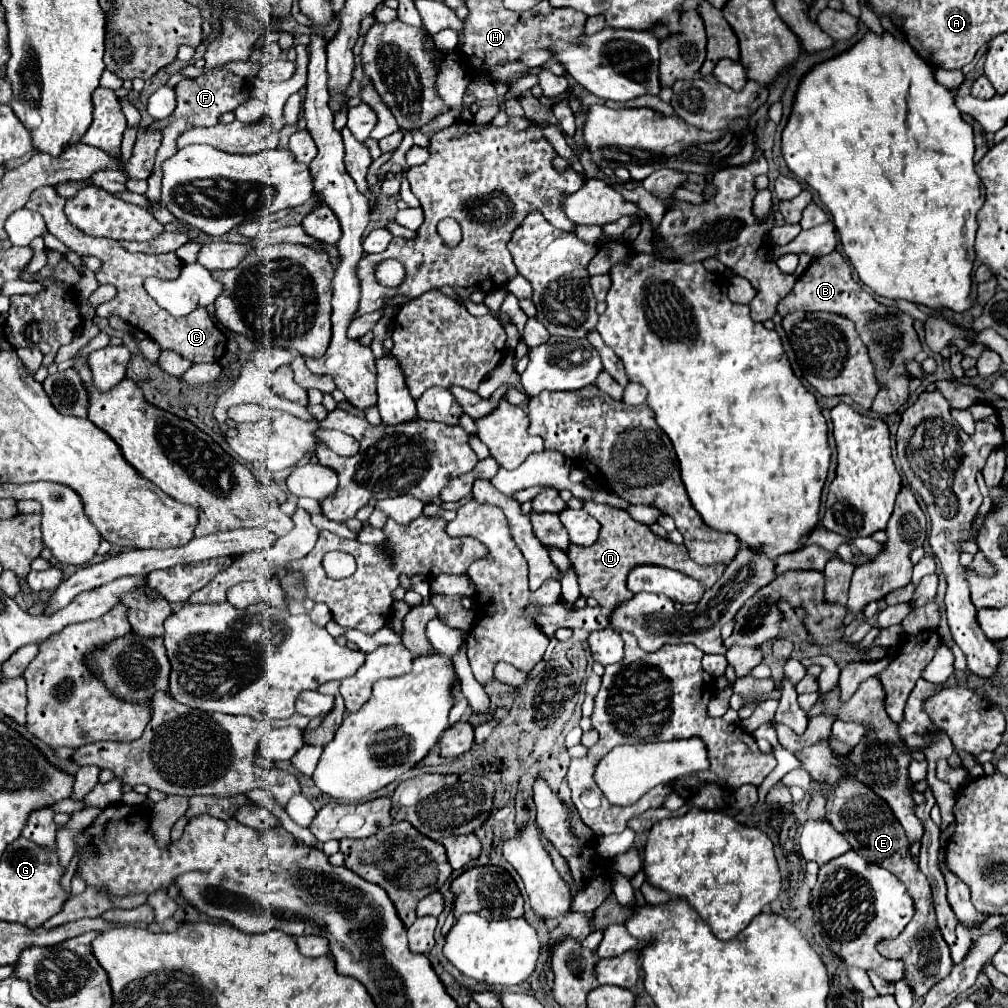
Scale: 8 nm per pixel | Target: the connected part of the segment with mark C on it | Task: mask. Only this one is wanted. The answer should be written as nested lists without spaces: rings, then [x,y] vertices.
[[[43,186],[37,188],[31,194],[31,200],[27,202],[25,208],[39,212],[45,218],[47,230],[59,238],[65,246],[69,246],[73,252],[77,252],[79,256],[95,256],[101,260],[101,268],[97,270],[97,280],[99,284],[111,284],[117,288],[117,294],[113,300],[101,304],[97,308],[97,316],[101,318],[109,318],[109,316],[119,316],[123,322],[131,324],[137,330],[143,330],[145,334],[149,334],[151,340],[155,340],[163,350],[175,350],[179,352],[183,358],[187,358],[189,362],[217,362],[227,348],[227,336],[217,330],[217,326],[211,322],[209,314],[205,308],[197,308],[195,312],[191,312],[185,318],[175,318],[171,316],[167,310],[159,308],[157,302],[145,292],[143,288],[143,280],[147,276],[161,276],[161,278],[177,278],[183,262],[173,254],[133,254],[129,250],[125,250],[119,242],[109,240],[109,238],[93,238],[87,236],[85,232],[79,232],[79,228],[75,228],[65,212],[63,212],[65,200],[55,192],[55,188],[51,186]]]

